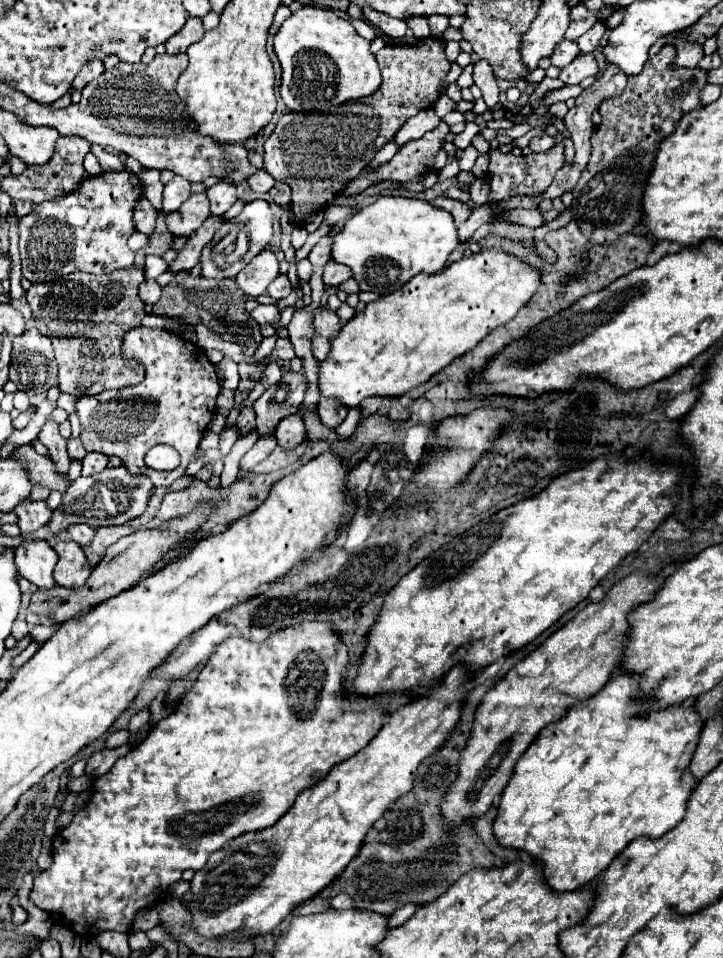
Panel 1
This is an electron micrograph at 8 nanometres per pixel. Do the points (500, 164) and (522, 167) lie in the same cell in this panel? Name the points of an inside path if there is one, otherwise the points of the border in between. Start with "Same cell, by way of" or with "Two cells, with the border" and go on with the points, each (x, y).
Same cell, by way of (513, 169)

